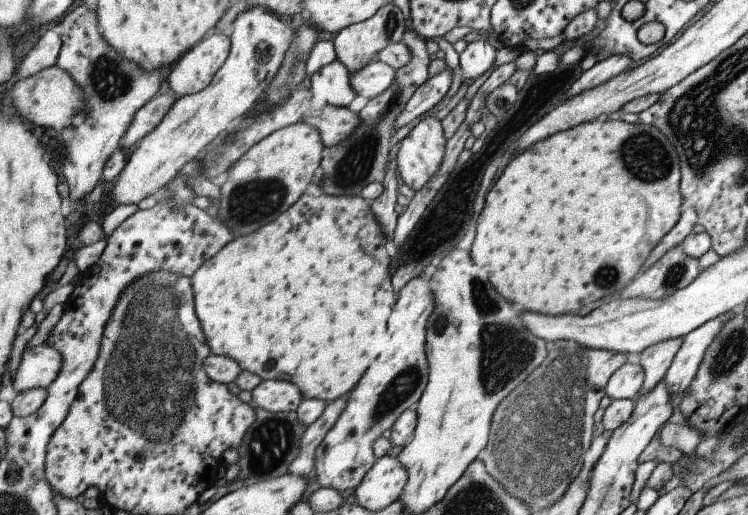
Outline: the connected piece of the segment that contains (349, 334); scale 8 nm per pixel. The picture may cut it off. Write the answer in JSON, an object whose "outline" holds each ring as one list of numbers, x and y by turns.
{"outline":[[313,190,304,193,290,208,269,224,226,243,214,256,205,260,190,277,194,316,199,320,210,352,213,355,231,358,241,371,255,374,261,381,276,379,294,385,303,399,318,399,323,403,329,403,347,395,367,368,380,356,386,345,386,323,396,302,393,300,393,290,389,286,390,258,385,251,386,241,383,232,370,214,370,204,362,200,361,196,335,197]]}

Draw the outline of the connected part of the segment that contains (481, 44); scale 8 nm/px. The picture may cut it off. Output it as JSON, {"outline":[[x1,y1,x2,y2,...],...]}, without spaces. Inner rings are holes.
{"outline":[[483,39,467,43,459,54,461,78,475,79,485,73,493,64,495,51]]}

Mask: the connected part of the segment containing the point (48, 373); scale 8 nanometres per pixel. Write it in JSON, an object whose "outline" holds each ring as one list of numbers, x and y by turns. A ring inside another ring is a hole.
{"outline":[[45,344,27,347,21,354,11,388,15,393,46,389,57,377,60,363,60,355]]}

